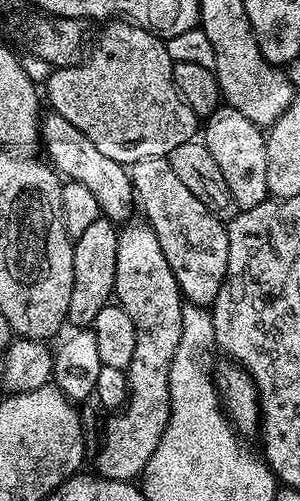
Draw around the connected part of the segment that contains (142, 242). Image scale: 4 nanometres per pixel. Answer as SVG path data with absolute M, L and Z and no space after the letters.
M129 221L119 227L117 236L117 276L114 298L124 309L126 316L134 320L136 343L134 360L127 368L128 395L122 412L113 413L104 426L104 439L96 454L95 473L101 478L132 482L143 475L154 448L162 440L164 430L172 415L170 396L170 360L178 352L182 340L182 301L180 285L174 280L166 256L162 256L162 244L147 221Z

